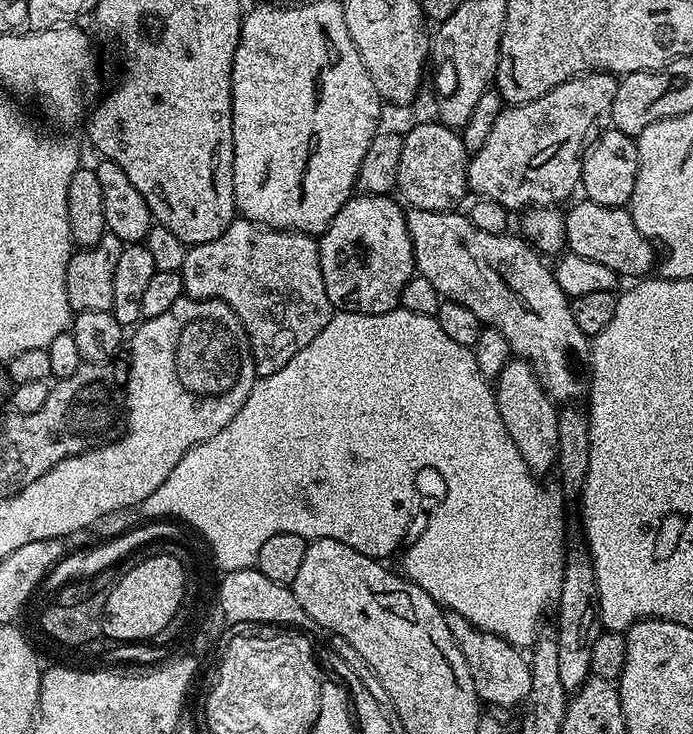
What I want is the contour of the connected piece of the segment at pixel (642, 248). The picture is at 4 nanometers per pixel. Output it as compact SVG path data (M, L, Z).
M587 198L581 199L581 201L581 204L574 205L570 210L567 209L564 217L564 225L566 226L564 242L567 251L578 254L582 258L590 258L593 262L599 262L602 266L610 266L610 270L614 270L617 277L620 278L624 278L624 276L636 276L632 278L647 277L651 273L648 271L651 268L653 271L654 265L657 263L658 252L654 247L653 241L647 240L638 230L638 226L634 226L634 218L631 211L627 207L598 206L593 200Z

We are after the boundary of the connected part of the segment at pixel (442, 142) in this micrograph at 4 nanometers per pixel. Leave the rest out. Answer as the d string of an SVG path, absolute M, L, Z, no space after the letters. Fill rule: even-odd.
M439 122L416 124L403 133L402 158L398 161L396 188L404 195L403 203L431 212L451 212L459 209L464 192L469 191L468 162L470 154L464 148L464 137L455 128Z

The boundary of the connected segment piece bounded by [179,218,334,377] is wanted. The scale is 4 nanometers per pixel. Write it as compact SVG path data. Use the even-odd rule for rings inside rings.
M237 218L218 238L191 245L179 273L185 296L221 300L238 314L248 331L257 377L282 370L302 346L310 346L322 334L322 326L334 315L322 282L320 245L306 232L265 228Z

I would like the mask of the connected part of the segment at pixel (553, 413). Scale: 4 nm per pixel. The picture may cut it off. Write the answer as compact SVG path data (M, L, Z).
M509 360L500 375L495 377L494 391L498 414L502 414L502 422L518 446L518 454L522 454L526 466L533 474L553 471L558 454L558 408L548 391L541 386L535 370L527 360Z

